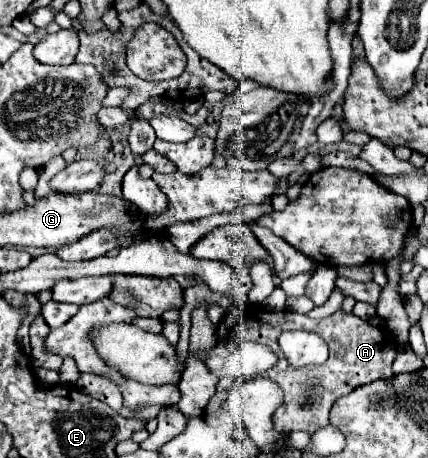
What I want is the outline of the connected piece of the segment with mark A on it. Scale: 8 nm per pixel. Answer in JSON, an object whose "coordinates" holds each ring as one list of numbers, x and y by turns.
{"coordinates":[[289,310,283,312,261,312,253,318,243,318,243,326,259,326,259,342,273,348,279,358,283,356,277,344,277,338,285,330,311,330,321,332,323,340,329,346,329,358,325,364,313,364,295,368,287,360,279,360,277,366,271,372,265,372,269,380,275,380,279,388,283,390,283,404,279,410,273,412,273,424,279,434,289,434,295,430,303,430,307,434,313,434,315,430,329,424,329,410,335,404,337,398,349,394,353,388,361,386,361,382,373,382,373,380,385,380,393,376,391,364,397,356,399,342,385,326,371,326,369,322,347,314,343,310,335,312,333,316,327,316,323,320,311,320,303,314,295,314]]}

